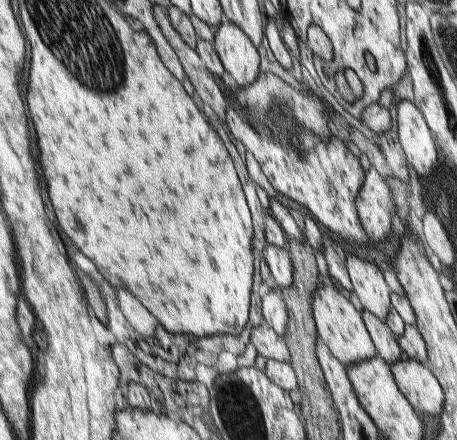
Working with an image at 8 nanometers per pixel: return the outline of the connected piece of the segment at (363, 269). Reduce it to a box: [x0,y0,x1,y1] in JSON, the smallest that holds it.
[346,254,391,322]

